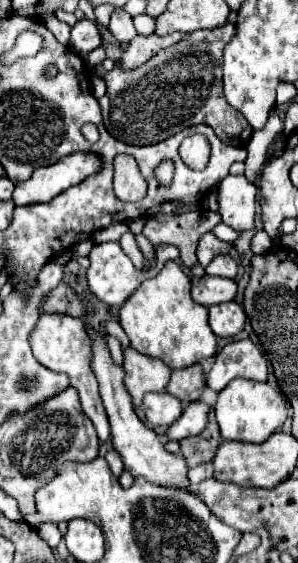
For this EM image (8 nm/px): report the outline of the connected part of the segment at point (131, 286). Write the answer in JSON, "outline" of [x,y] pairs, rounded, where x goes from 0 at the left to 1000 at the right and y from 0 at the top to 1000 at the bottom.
{"outline":[[[356,430],[356,433],[322,433],[302,448],[302,476],[295,476],[295,508],[302,515],[356,540],[416,540],[450,519],[456,512],[497,497],[497,494],[517,494],[564,462],[584,462],[597,458],[597,440],[584,437],[537,437],[530,440],[530,469],[523,476],[503,476],[503,480],[456,480],[443,462],[409,448],[403,433],[396,430]]]}

